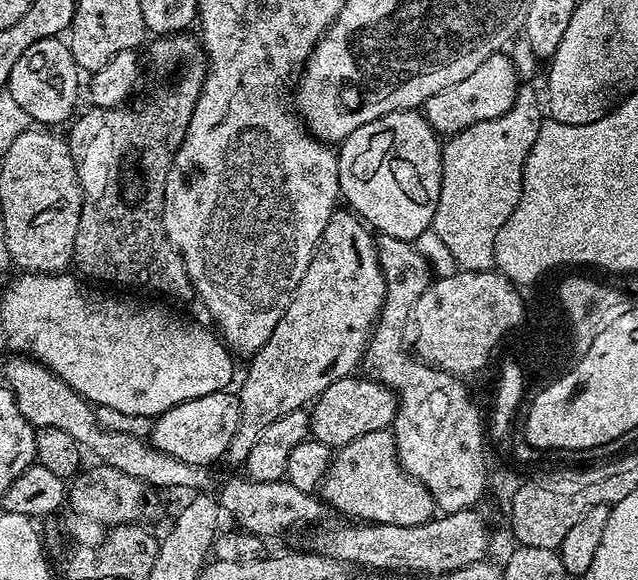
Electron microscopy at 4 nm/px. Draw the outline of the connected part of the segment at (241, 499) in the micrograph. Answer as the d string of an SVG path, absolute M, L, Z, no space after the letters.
M246 476L232 478L219 490L218 499L221 509L227 515L229 513L239 527L263 538L270 538L298 524L315 525L323 521L327 517L325 514L328 514L327 505L317 495L300 490L287 479L258 482L249 480Z

